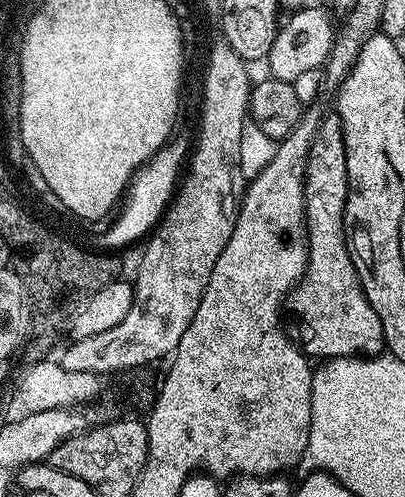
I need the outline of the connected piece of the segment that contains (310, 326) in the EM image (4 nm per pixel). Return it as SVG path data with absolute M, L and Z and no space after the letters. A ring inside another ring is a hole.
M330 112L323 117L306 161L308 265L284 303L290 337L303 354L314 360L378 356L386 350L380 316L376 316L376 308L368 304L368 296L364 296L364 288L348 252L344 228L347 196L348 164L342 118L337 112Z

